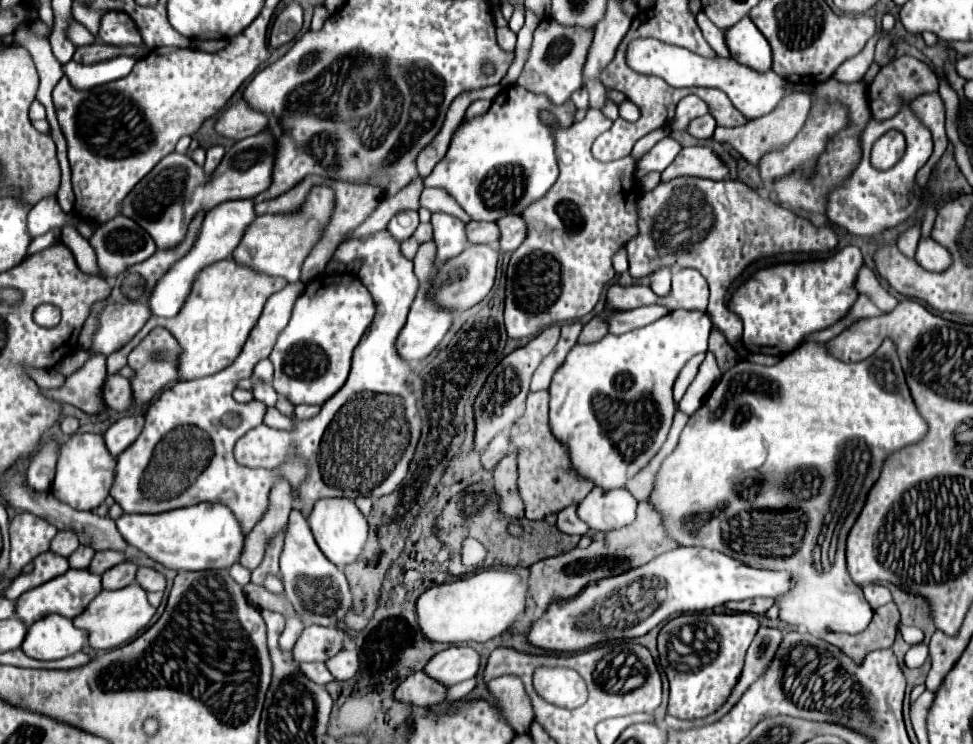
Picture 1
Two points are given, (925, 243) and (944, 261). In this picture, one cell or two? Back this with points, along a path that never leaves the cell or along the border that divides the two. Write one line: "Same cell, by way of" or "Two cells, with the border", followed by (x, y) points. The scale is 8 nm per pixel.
Same cell, by way of (933, 254)

